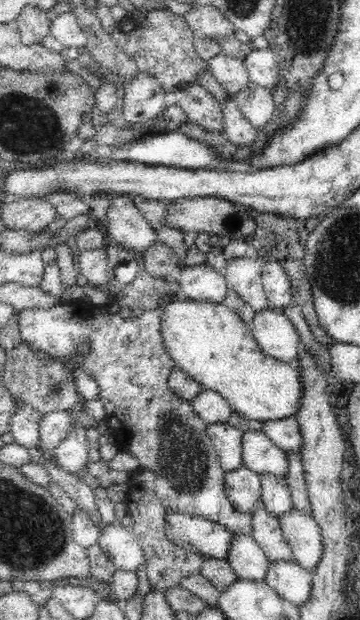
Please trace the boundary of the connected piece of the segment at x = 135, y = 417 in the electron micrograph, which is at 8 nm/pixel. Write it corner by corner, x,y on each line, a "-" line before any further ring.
83,298
53,307
21,310
18,313
18,329
21,331
22,342
35,350
61,359
75,355
77,347
89,342
88,352
82,357
80,367
95,379
99,386
98,399
106,409
106,417
102,420
103,428
111,432
113,444
118,451
129,451
139,460
140,468
156,473
156,492
161,503
179,513
202,517
224,525
233,534
252,535
251,514
237,512
226,496
226,471
221,467
219,456
207,435
207,422
197,414
189,400
177,396
169,389
168,377
175,365
165,349
165,342
161,336
161,314
162,311
155,308
145,310
137,317
123,318
119,314
108,313
106,308

